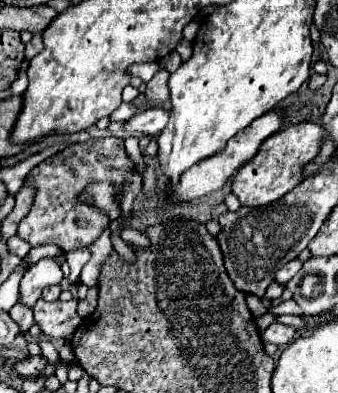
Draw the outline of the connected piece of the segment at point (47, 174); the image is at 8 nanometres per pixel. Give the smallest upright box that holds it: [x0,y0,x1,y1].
[17,137,135,253]

